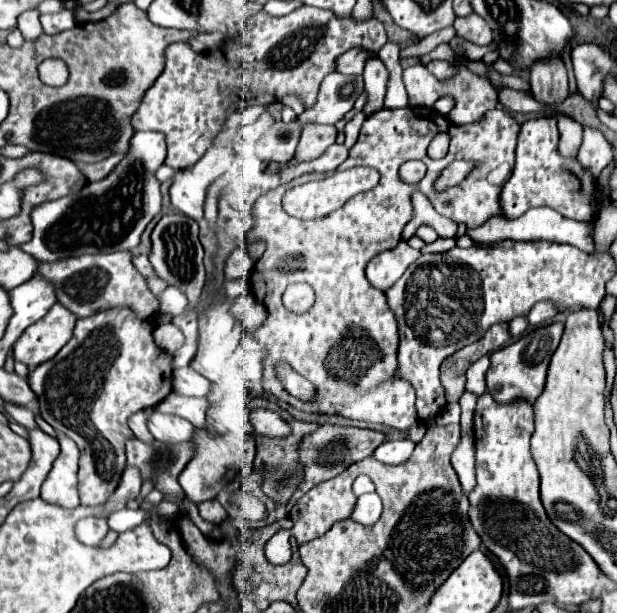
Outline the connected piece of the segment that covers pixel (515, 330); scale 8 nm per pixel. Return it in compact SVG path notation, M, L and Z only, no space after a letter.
M526 316L516 317L509 323L509 333L511 338L520 337L528 327L529 323Z

